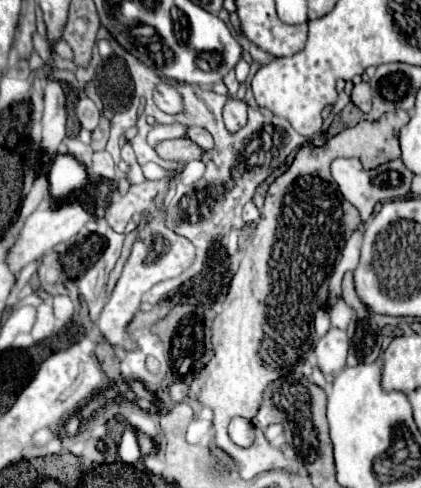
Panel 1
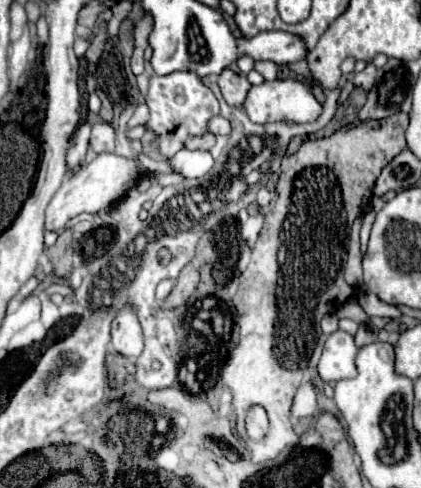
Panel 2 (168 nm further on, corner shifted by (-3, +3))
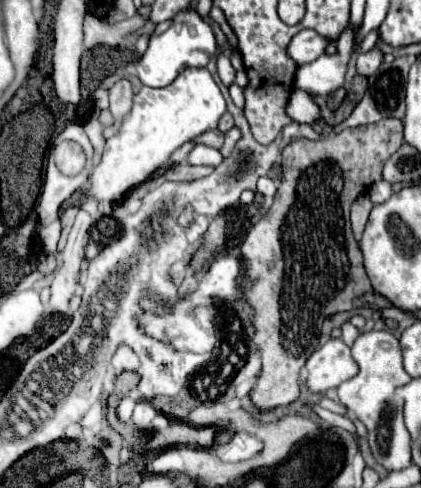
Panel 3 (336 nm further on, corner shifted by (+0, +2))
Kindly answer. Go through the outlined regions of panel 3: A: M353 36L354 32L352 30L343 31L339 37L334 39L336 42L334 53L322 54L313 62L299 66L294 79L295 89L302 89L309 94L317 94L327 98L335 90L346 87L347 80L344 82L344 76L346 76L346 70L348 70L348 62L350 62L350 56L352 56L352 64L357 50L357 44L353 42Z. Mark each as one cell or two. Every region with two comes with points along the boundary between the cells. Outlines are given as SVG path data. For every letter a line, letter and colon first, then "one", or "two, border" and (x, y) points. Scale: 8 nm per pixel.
A: one

